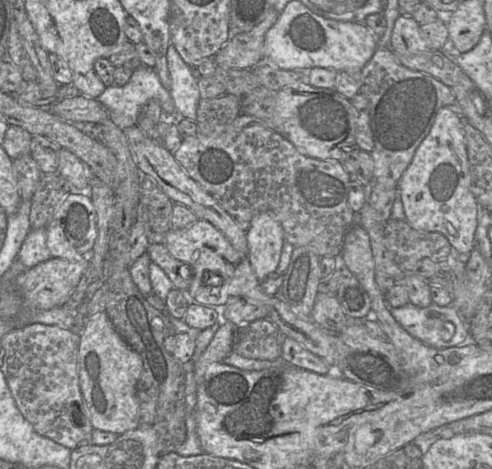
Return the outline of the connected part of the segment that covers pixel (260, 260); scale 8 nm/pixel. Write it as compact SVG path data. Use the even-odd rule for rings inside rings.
M259 213L246 232L248 258L260 282L276 272L283 245L284 232L280 223L268 213Z

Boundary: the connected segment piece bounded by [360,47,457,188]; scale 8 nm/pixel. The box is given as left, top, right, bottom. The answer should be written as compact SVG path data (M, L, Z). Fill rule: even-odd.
M377 47L372 58L361 69L360 92L369 101L370 125L374 139L374 148L370 153L373 160L373 180L386 187L396 188L417 147L428 134L436 113L441 107L455 108L455 96L451 89L437 78L402 65L390 47Z

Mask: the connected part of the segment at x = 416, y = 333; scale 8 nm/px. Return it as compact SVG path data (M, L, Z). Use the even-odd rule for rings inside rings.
M409 302L390 312L406 332L431 347L447 349L473 342L466 322L452 304L417 307Z

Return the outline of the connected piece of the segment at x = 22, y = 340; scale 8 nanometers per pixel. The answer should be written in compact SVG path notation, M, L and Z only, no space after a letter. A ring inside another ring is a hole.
M41 323L16 326L1 339L2 370L18 409L38 434L70 450L88 445L94 430L79 385L79 339L77 331Z

